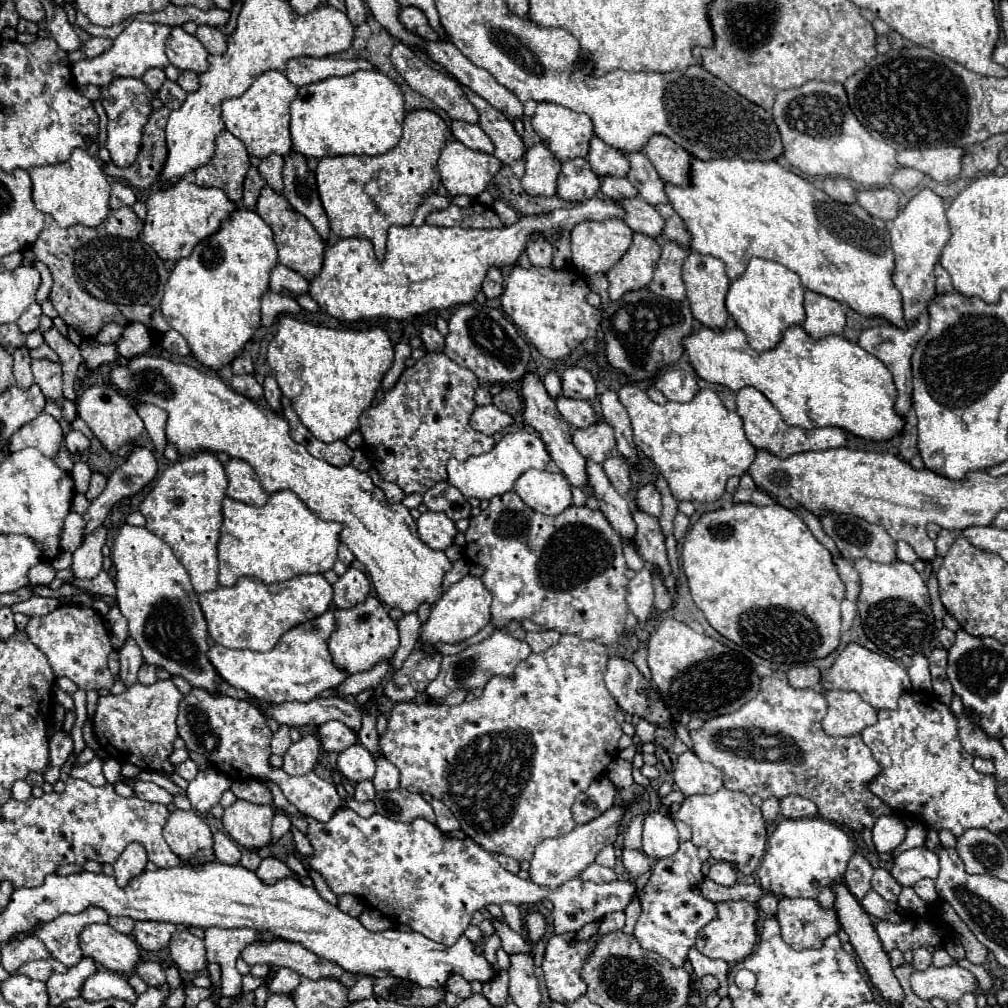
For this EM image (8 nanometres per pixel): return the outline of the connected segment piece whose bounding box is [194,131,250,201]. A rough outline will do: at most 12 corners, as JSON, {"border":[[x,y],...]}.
{"border":[[230,131],[216,139],[212,161],[194,171],[196,185],[242,199],[250,169],[244,143]]}

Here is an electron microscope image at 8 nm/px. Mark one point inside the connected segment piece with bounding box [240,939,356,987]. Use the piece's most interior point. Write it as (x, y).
(280, 953)

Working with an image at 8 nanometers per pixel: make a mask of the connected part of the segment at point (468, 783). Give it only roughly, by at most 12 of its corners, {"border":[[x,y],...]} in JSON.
{"border":[[606,647],[396,703],[400,787],[530,861],[618,757]]}

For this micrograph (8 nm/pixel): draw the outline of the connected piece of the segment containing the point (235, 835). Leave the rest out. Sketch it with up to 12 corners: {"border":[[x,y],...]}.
{"border":[[236,801],[226,833],[246,849],[272,843],[270,805]]}

